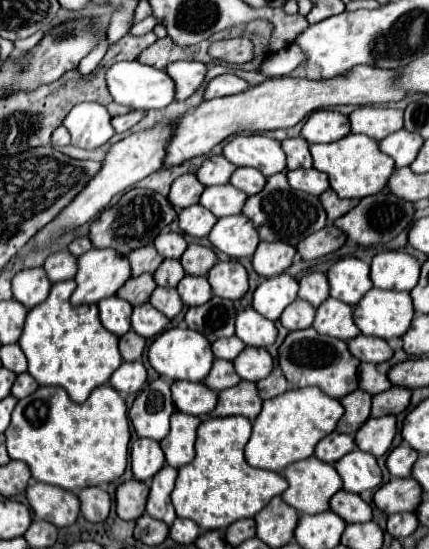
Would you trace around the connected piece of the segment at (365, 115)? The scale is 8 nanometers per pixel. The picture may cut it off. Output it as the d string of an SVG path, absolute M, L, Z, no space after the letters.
M361 106L349 114L351 132L367 134L373 140L383 140L385 136L403 128L403 112L397 108L383 106Z

